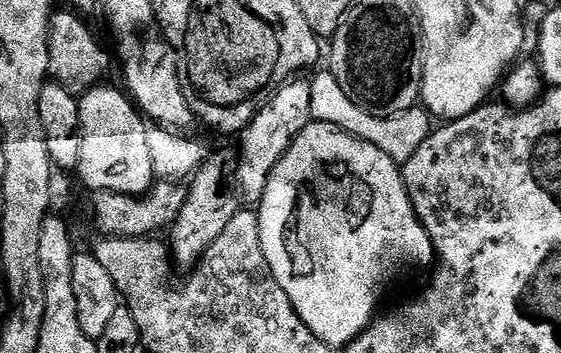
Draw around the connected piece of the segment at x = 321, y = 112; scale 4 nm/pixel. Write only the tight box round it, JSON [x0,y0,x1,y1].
[309,68,434,164]

